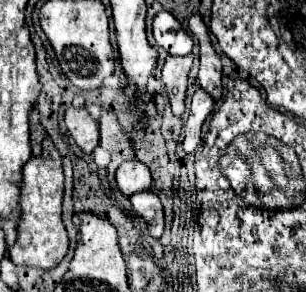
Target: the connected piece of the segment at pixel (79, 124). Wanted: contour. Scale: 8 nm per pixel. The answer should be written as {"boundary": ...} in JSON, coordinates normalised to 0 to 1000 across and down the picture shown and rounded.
{"boundary":[[[222,366],[209,408],[216,408],[216,435],[222,435],[229,462],[242,469],[248,497],[275,524],[301,524],[327,483],[327,462],[320,462],[320,421],[294,401],[294,387],[275,366],[261,366],[261,373]]]}

